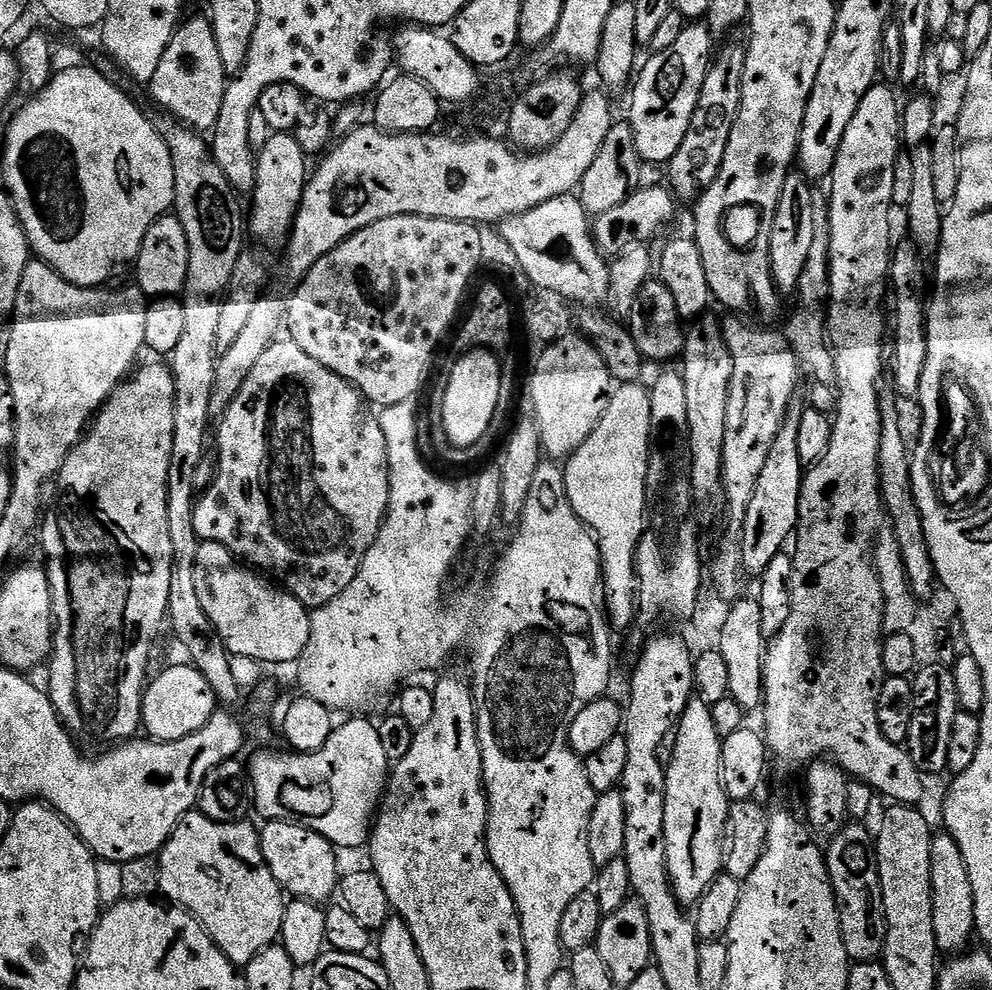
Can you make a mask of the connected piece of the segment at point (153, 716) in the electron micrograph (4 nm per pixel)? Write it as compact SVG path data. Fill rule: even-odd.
M191 663L176 664L147 681L144 701L140 703L142 728L151 739L174 742L202 730L206 722L218 711L218 701L210 682Z

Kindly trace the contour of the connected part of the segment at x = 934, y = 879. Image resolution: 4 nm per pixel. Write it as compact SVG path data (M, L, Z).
M947 832L933 835L930 848L930 876L936 947L941 953L961 953L975 933L974 888L970 883L962 852Z

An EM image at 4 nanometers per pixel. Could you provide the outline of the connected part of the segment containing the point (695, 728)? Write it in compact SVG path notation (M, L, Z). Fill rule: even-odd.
M698 698L688 701L688 709L680 715L680 723L674 731L678 734L678 746L674 746L674 758L666 766L666 794L664 795L664 841L666 842L666 870L672 892L681 906L694 906L706 894L710 882L721 875L726 855L726 829L730 801L720 777L720 742L718 730L714 730L712 709Z

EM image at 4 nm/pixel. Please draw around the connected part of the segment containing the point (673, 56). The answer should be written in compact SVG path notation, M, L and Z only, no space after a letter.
M692 22L684 27L682 34L678 34L674 46L652 52L645 64L643 61L630 88L632 109L627 116L643 163L664 166L674 154L678 154L678 146L682 146L682 138L686 138L686 130L690 130L690 118L694 118L702 94L702 82L706 82L708 66L714 55L712 43L714 37L707 27Z

